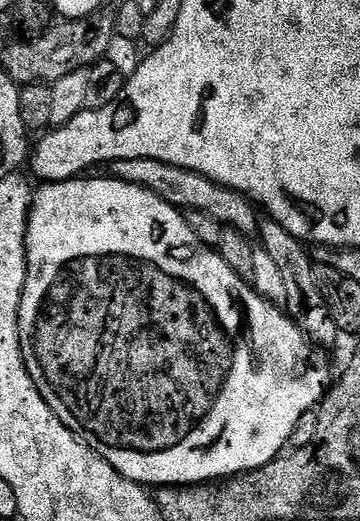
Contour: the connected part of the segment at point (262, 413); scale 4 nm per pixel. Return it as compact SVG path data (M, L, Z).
M106 175L106 177L93 177L90 181L85 180L51 181L42 184L41 189L38 188L34 192L33 205L29 208L29 230L25 233L27 275L25 276L21 302L19 303L19 343L23 351L27 371L35 383L39 395L43 395L47 407L51 407L51 411L55 411L55 415L59 415L59 419L76 437L87 442L104 461L111 463L111 467L115 467L127 479L137 482L142 487L150 487L149 485L153 485L152 487L197 487L202 483L212 482L214 479L228 479L238 476L239 471L258 469L282 456L283 450L289 445L291 431L295 431L295 423L299 423L299 418L302 415L307 415L316 410L334 380L335 373L329 370L329 361L321 354L324 352L315 351L313 342L305 336L304 331L294 321L289 320L288 313L259 296L257 290L253 288L248 280L237 277L235 271L231 271L231 267L227 267L227 263L221 258L221 254L217 252L216 248L202 245L201 240L195 235L195 231L191 231L191 227L185 221L185 213L182 210L167 204L163 199L159 199L154 193L147 191L143 187L116 180L109 175Z

